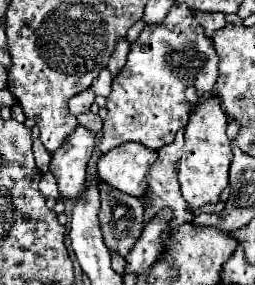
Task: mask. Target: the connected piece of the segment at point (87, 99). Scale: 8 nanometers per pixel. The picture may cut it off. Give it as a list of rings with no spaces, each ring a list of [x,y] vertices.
[[[86,89],[86,91],[82,91],[82,93],[78,93],[78,95],[74,95],[70,101],[68,101],[68,105],[70,105],[70,113],[72,115],[80,115],[80,113],[86,113],[88,109],[90,109],[90,105],[94,103],[94,91],[92,89]]]

